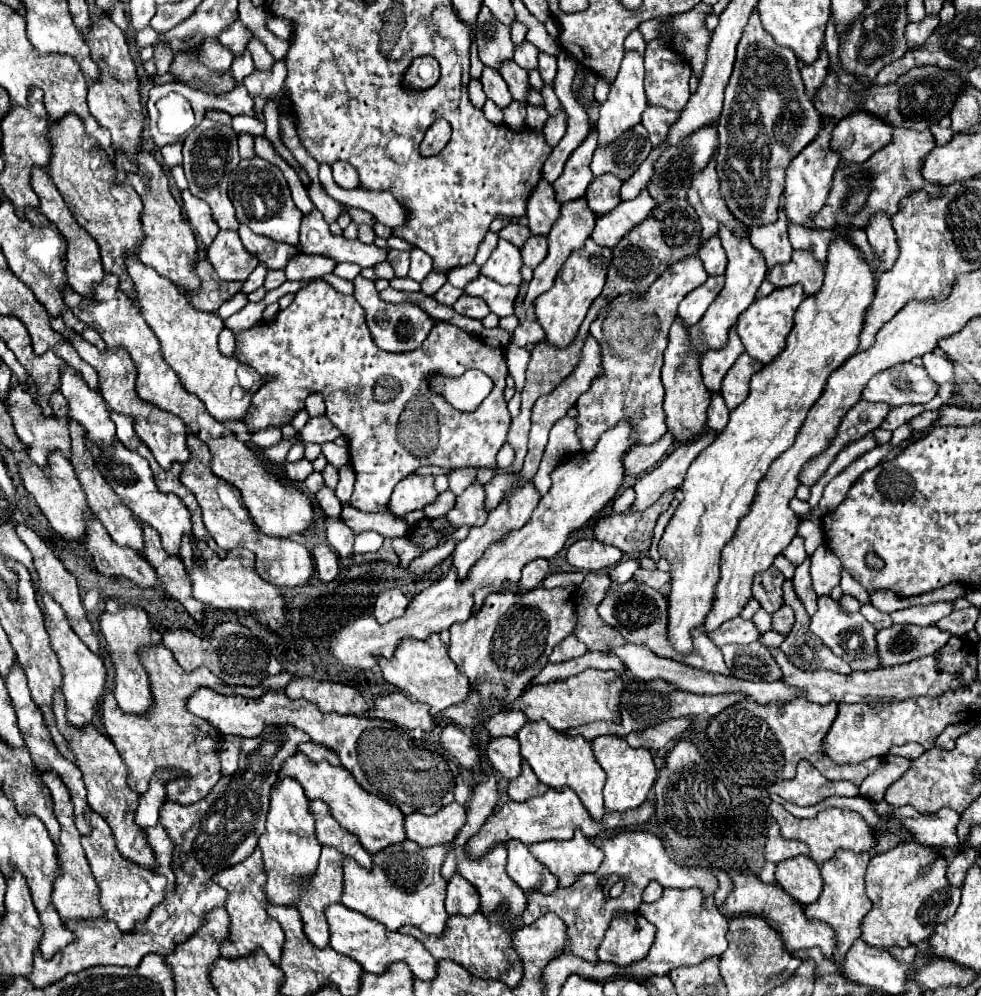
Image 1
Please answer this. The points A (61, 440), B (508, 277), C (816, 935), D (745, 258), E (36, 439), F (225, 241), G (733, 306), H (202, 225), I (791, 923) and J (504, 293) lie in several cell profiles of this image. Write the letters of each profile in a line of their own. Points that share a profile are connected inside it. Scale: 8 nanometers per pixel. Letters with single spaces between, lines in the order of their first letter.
A E
B
C I
D G
F
H
J

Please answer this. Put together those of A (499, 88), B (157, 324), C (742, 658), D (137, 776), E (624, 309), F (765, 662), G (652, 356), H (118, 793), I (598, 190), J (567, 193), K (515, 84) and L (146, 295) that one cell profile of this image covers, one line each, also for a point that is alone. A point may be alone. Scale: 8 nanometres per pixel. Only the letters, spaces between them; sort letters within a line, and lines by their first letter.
A
B L
C F
D
E G
H
I
J
K

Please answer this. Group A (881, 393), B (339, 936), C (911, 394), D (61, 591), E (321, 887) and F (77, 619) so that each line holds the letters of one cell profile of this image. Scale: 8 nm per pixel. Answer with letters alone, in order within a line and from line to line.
A C
B
D F
E

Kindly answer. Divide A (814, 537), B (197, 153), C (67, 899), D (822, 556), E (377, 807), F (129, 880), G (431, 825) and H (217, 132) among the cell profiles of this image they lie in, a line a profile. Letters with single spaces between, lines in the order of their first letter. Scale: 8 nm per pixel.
A
B H
C
D
E
F
G

